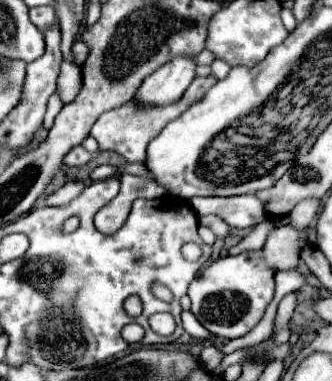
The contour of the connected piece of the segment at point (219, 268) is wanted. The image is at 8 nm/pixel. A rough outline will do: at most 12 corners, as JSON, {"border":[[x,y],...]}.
{"border":[[276,226],[260,252],[208,264],[188,288],[214,336],[240,338],[298,264],[308,230]]}

